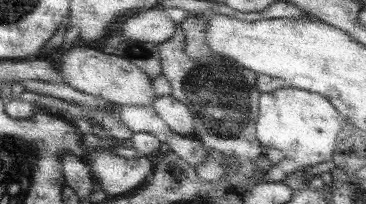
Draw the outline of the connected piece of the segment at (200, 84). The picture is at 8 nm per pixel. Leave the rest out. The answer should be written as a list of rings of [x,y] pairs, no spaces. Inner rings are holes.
[[[177,24],[176,34],[171,39],[172,42],[167,40],[163,42],[164,46],[157,48],[161,58],[161,74],[164,74],[171,83],[172,96],[177,98],[182,104],[185,104],[193,114],[194,131],[190,136],[185,137],[200,141],[205,146],[205,149],[208,150],[207,160],[197,166],[194,172],[202,181],[227,180],[236,187],[262,182],[261,176],[265,172],[262,169],[257,169],[254,163],[254,160],[265,152],[260,141],[256,139],[254,132],[261,95],[261,92],[256,90],[257,74],[221,54],[203,56],[200,59],[190,58],[185,53],[185,36],[179,24]],[[231,158],[237,162],[237,167],[227,170],[225,162],[231,160]]]

